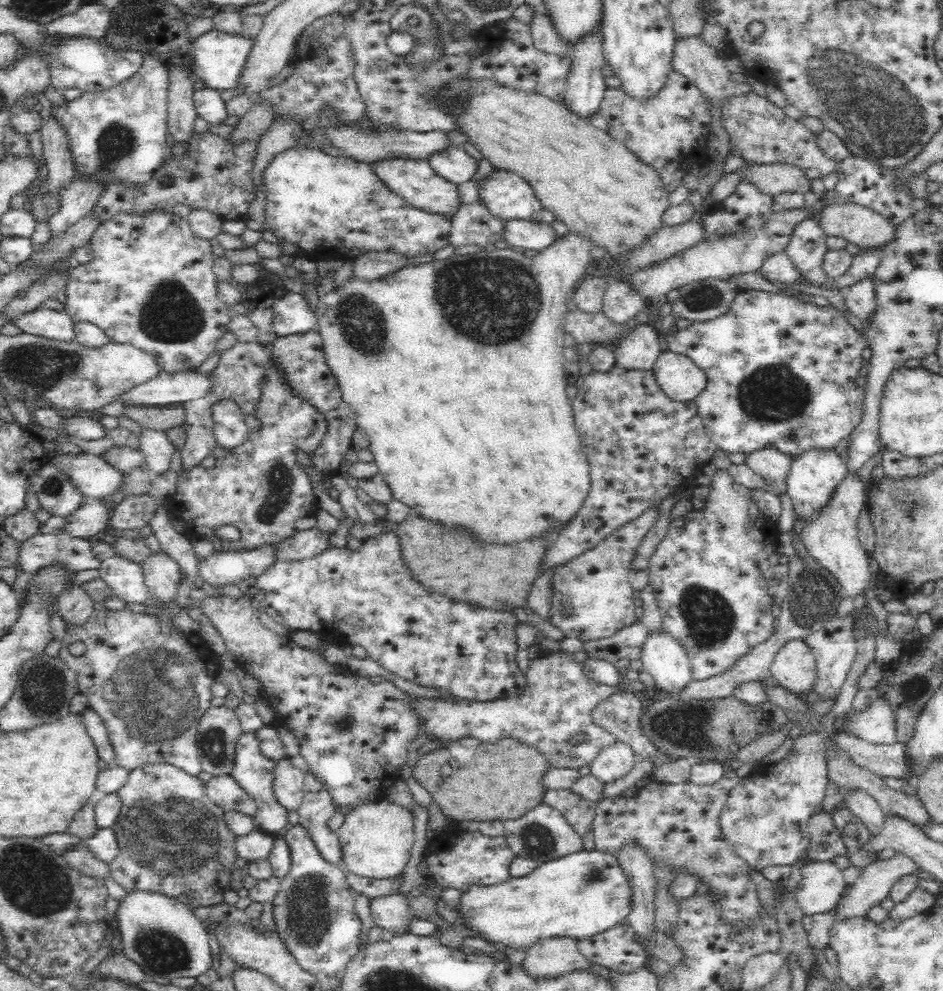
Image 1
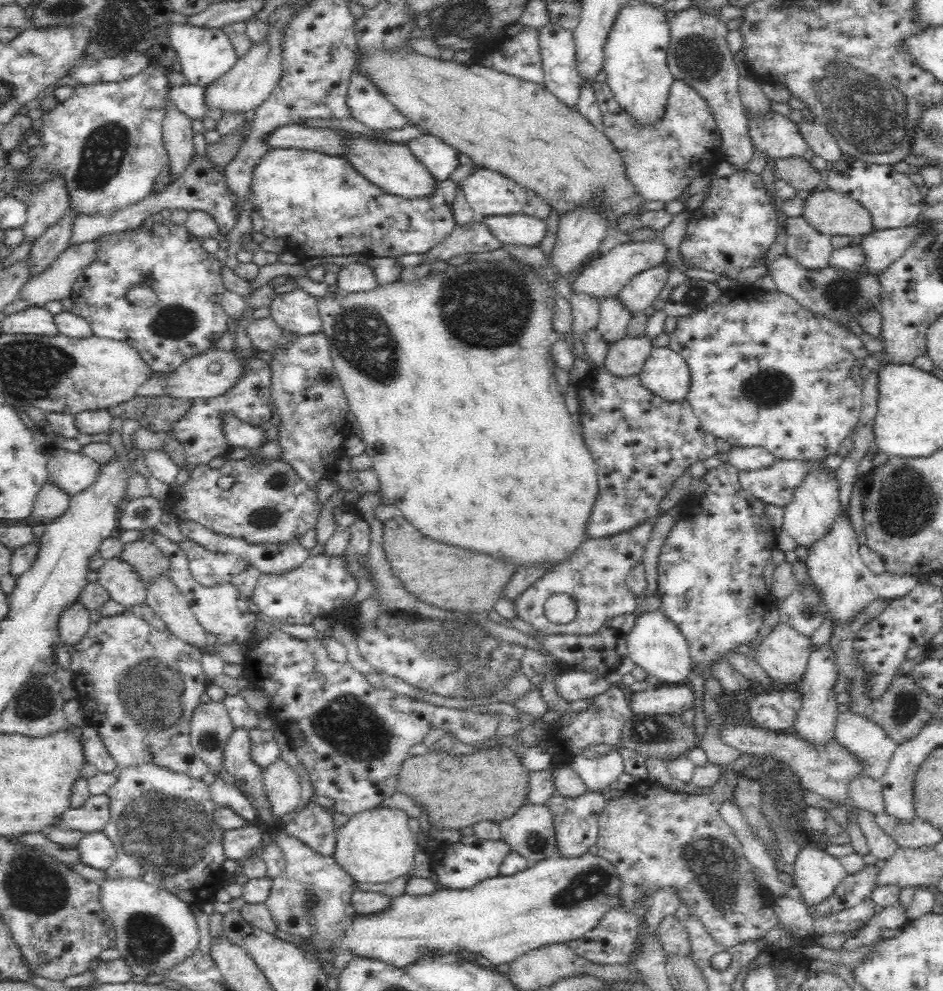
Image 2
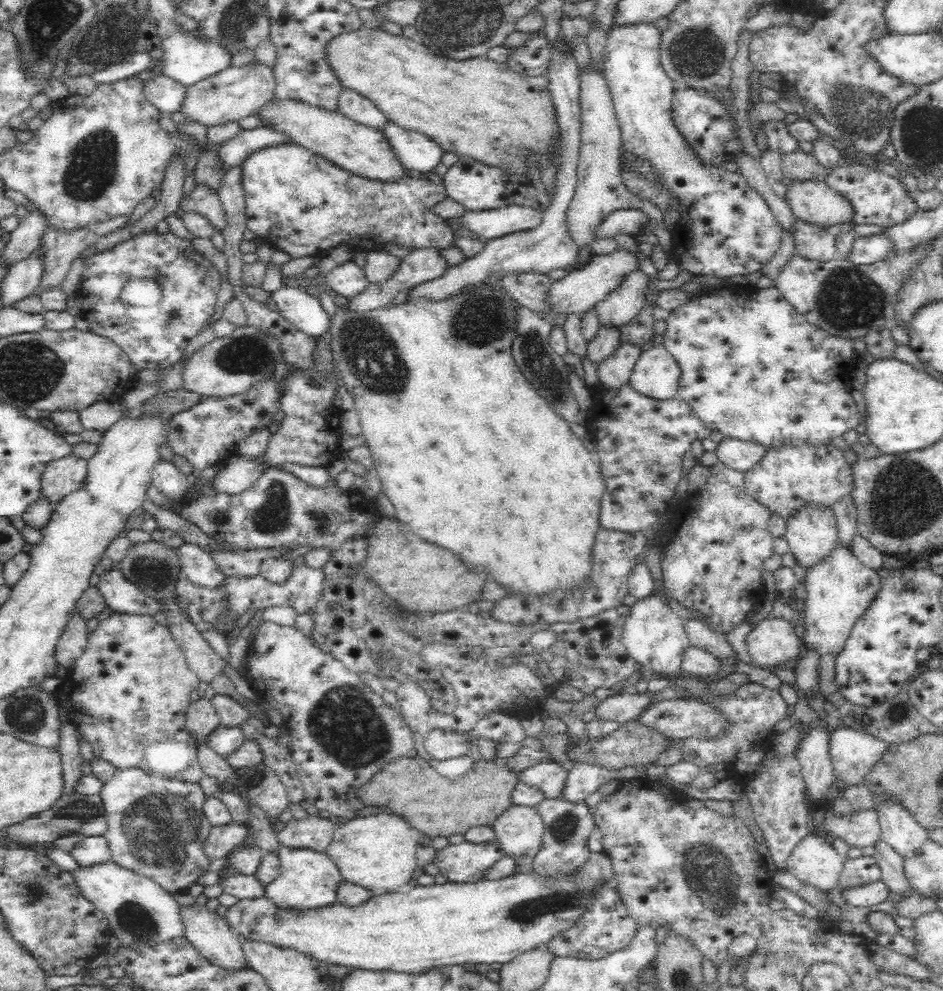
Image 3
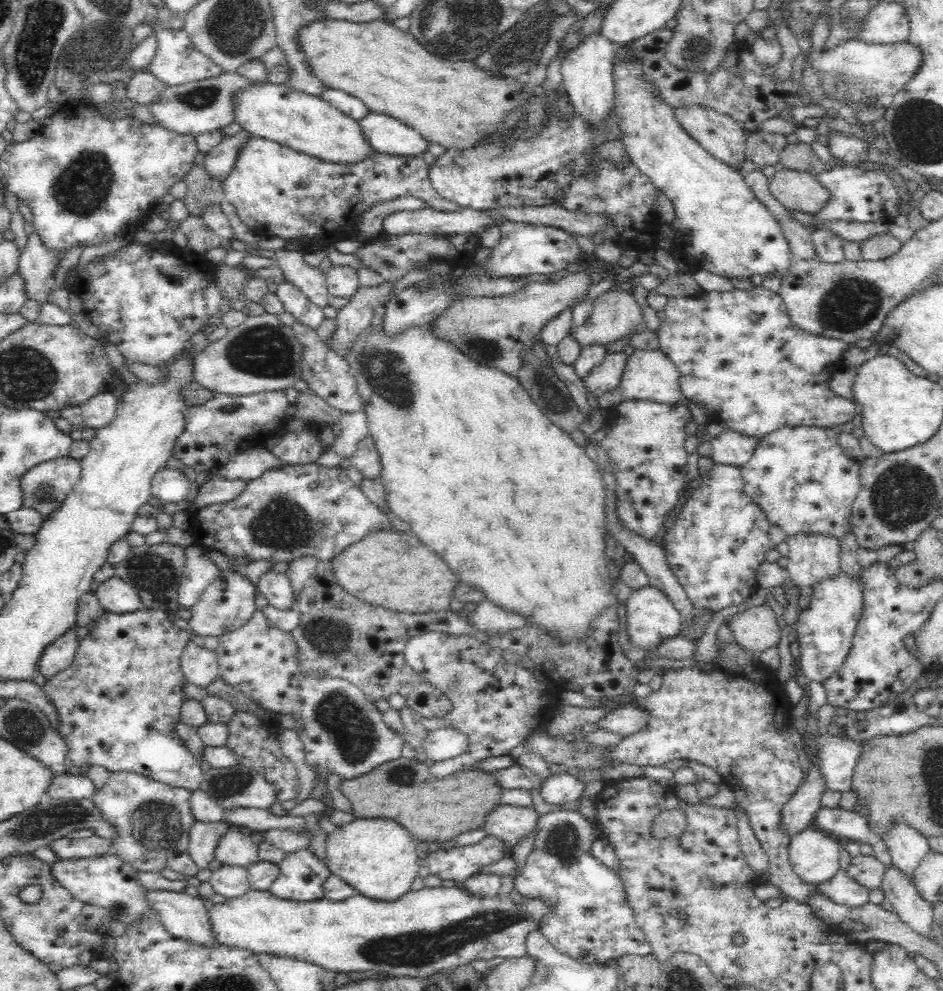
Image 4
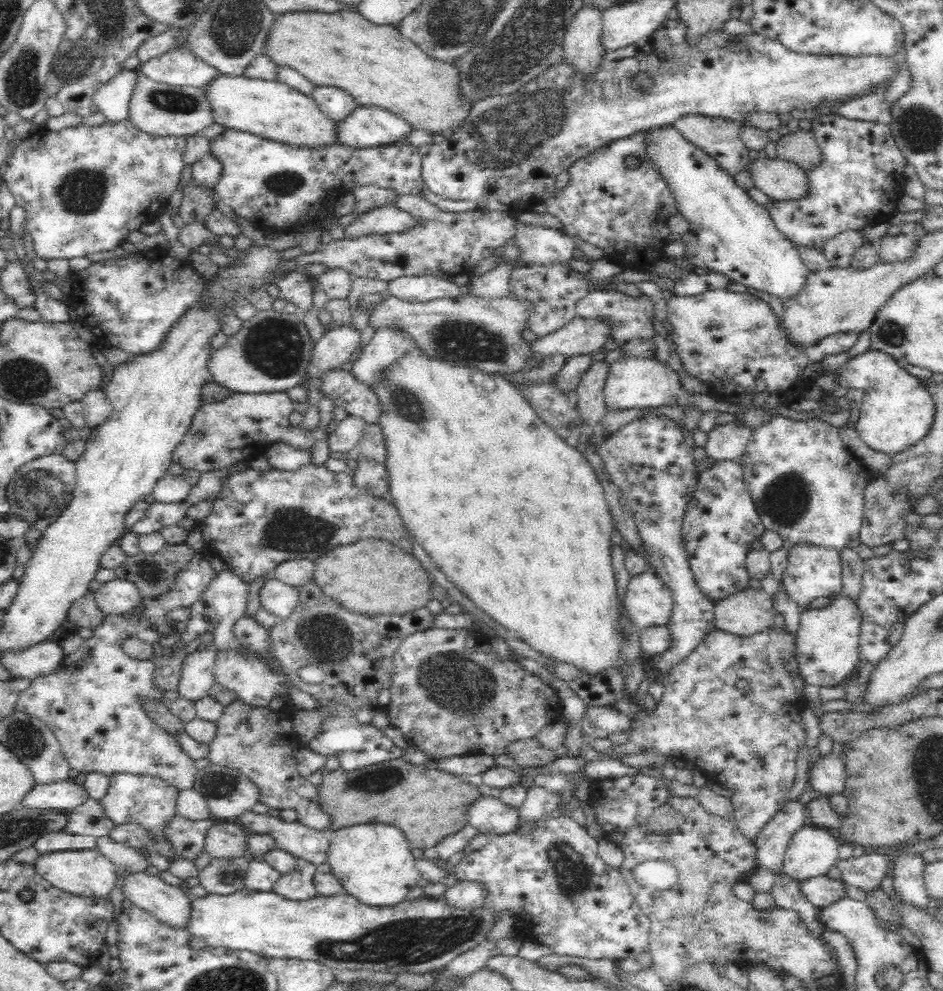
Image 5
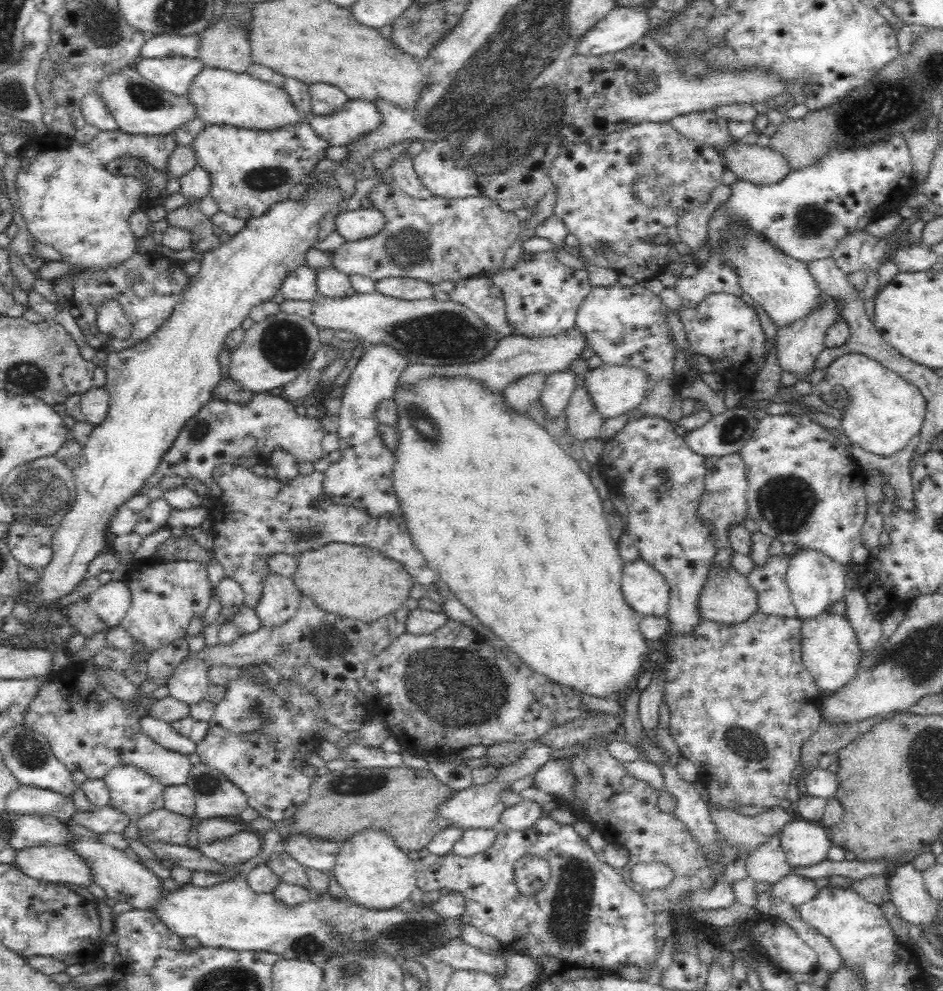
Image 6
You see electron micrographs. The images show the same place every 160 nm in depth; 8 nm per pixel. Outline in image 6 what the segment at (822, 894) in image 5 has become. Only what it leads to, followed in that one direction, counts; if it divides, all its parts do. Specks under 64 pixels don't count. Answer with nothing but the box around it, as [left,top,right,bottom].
[768,874,818,907]

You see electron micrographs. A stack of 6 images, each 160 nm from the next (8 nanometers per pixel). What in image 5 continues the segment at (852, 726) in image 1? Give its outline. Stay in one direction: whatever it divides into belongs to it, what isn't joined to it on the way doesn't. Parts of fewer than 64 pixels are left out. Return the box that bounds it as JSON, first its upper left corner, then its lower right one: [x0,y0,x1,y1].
[808,753,846,796]

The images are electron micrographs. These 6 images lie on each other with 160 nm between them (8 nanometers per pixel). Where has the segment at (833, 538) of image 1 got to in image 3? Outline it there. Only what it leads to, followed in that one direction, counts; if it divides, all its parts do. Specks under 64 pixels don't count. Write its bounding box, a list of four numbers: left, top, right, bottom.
[802,539,882,654]

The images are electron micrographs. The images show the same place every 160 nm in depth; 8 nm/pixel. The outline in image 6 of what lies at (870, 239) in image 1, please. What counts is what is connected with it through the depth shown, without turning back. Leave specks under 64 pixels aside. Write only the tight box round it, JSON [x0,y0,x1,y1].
[724,139,791,185]

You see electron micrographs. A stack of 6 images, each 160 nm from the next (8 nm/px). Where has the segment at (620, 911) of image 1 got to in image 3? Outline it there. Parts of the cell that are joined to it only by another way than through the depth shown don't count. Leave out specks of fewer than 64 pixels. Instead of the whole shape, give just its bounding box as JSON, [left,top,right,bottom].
[225,852,616,973]

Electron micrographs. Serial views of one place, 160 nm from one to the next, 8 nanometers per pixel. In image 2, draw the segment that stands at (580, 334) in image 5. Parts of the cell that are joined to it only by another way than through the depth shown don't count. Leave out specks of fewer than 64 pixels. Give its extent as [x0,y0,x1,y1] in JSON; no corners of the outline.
[618,255,696,312]

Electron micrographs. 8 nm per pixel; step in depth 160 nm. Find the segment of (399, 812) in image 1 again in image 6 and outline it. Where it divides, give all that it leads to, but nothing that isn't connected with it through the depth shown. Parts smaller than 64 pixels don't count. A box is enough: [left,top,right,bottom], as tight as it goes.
[331,830,417,910]

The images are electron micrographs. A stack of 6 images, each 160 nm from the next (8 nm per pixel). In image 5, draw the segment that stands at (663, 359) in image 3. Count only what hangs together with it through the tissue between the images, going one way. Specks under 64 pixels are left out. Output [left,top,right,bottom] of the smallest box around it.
[603,357,738,412]

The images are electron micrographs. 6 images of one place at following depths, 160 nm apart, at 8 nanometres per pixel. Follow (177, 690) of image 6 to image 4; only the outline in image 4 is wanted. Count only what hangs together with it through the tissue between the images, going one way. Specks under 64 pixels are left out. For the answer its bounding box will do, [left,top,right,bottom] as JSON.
[181,641,220,689]

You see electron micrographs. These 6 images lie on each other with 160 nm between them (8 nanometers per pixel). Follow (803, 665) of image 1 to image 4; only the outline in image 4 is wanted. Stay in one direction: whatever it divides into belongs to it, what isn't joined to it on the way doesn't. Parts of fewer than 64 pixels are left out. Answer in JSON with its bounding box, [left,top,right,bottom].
[726,603,782,654]

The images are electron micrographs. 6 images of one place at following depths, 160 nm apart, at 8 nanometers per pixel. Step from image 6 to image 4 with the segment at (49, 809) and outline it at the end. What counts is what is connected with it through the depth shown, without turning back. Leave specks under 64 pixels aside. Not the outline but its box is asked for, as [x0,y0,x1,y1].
[44,773,96,799]

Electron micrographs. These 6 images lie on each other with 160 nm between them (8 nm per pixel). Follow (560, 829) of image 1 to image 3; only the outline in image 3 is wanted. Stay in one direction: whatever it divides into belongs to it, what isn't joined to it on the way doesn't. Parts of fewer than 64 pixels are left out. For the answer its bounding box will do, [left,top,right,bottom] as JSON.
[492,805,545,871]

